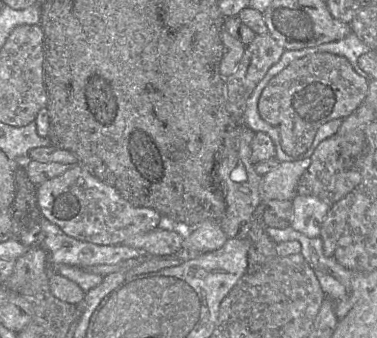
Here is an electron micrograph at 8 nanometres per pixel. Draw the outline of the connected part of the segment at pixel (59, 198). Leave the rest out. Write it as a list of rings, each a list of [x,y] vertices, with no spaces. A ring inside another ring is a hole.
[[[80,164],[70,165],[61,175],[51,178],[36,188],[36,197],[42,216],[56,224],[65,234],[77,240],[97,245],[121,245],[131,236],[147,233],[157,227],[171,229],[173,224],[164,221],[152,208],[134,207],[111,186],[103,183]]]

